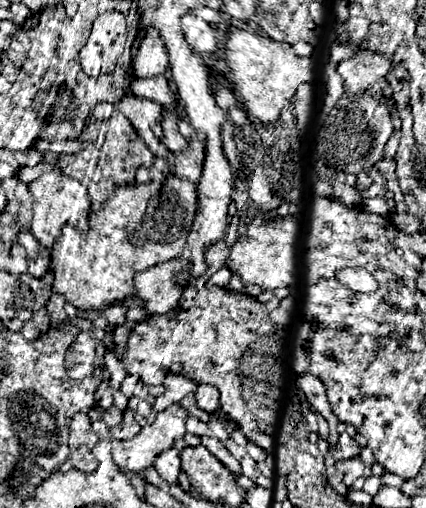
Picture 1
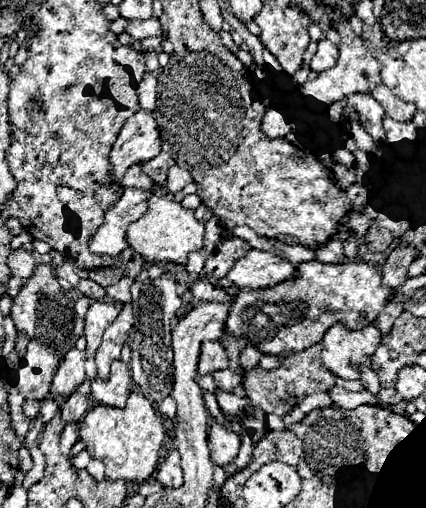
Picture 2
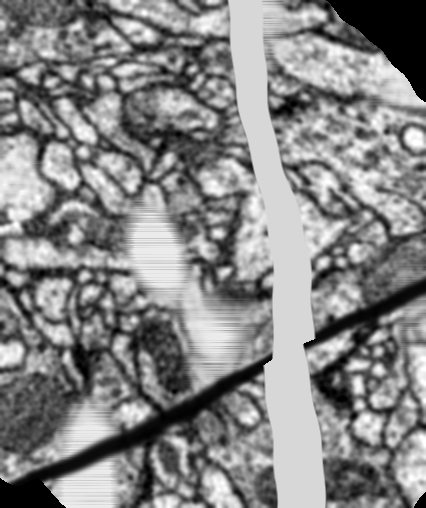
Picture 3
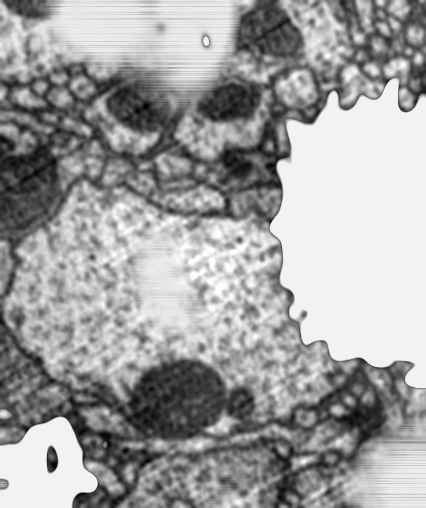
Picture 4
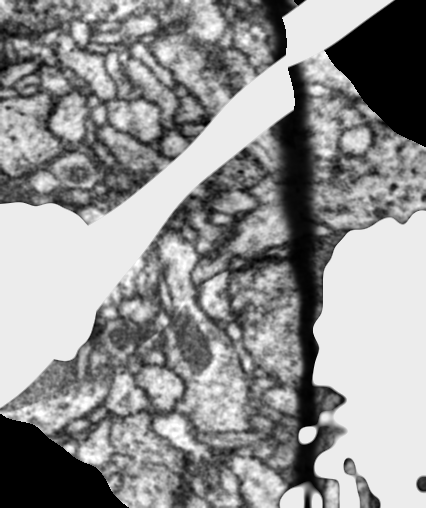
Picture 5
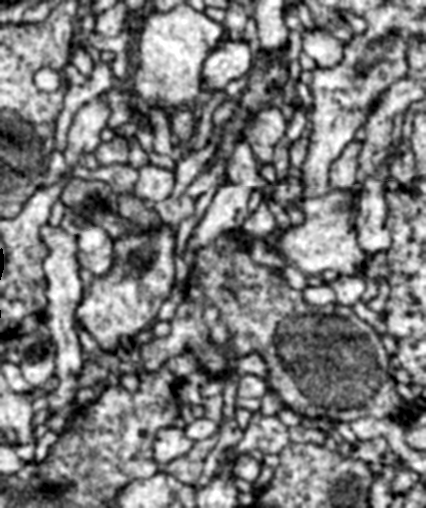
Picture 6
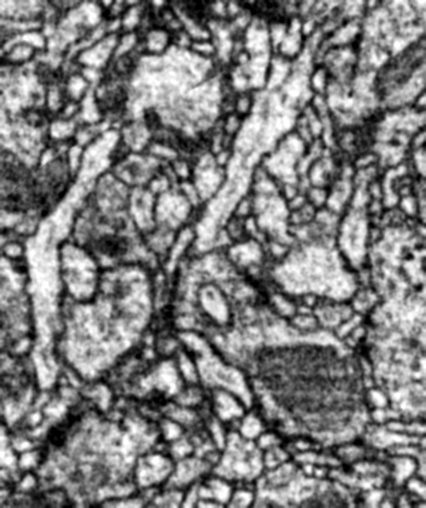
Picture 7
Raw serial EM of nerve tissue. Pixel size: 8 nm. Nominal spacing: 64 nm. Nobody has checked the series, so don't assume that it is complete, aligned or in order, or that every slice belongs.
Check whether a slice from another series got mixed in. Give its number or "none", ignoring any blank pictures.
4

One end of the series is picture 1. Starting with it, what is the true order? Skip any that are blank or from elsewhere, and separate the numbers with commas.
1, 2, 3, 5, 6, 7

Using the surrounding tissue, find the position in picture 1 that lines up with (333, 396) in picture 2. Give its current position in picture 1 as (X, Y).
(64, 156)

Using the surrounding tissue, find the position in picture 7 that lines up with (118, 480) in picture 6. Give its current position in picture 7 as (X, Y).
(96, 503)

